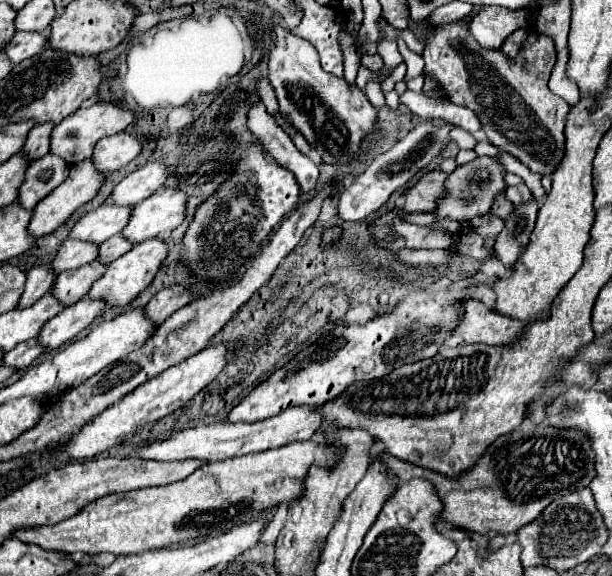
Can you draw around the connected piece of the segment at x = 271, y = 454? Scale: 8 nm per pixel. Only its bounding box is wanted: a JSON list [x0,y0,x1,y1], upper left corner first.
[16,441,338,555]

